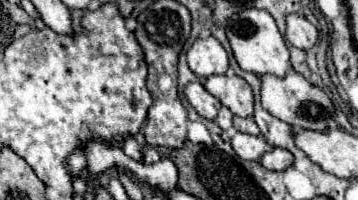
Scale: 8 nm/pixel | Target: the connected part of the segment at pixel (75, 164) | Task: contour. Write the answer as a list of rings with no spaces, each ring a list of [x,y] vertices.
[[[75,150],[71,156],[69,156],[69,172],[71,176],[83,176],[83,170],[85,170],[85,150]]]

